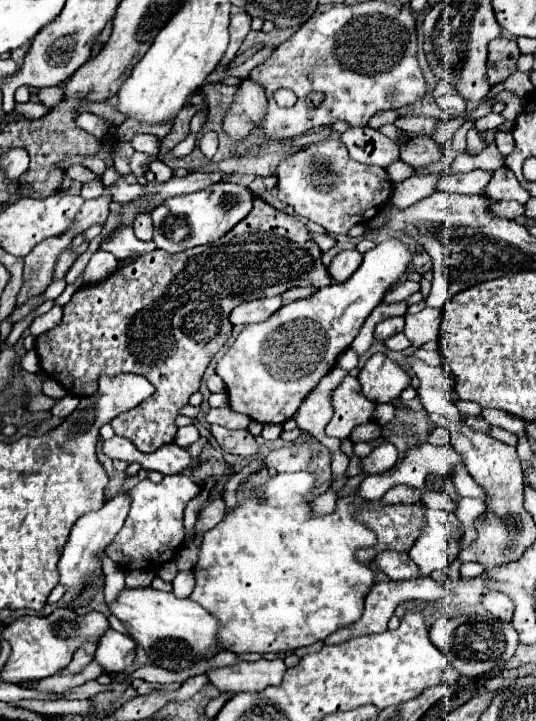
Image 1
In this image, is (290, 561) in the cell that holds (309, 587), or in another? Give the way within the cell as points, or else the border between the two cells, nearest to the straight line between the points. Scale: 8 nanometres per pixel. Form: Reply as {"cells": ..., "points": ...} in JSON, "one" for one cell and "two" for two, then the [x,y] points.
{"cells":"one","points":[[301,576]]}

